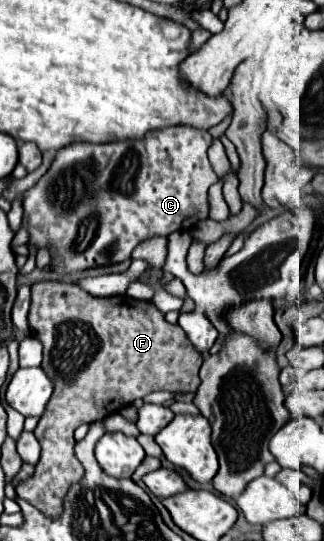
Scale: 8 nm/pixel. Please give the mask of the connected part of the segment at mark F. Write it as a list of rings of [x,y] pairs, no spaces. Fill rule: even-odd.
[[[36,282],[32,286],[32,306],[28,314],[28,326],[36,340],[44,346],[42,370],[54,380],[54,392],[46,406],[46,412],[34,428],[34,436],[42,446],[42,458],[34,470],[34,476],[16,488],[16,494],[34,504],[46,516],[58,516],[62,512],[62,500],[70,490],[70,484],[82,480],[82,464],[74,456],[74,430],[80,424],[90,424],[118,412],[122,406],[144,398],[150,392],[196,392],[200,386],[198,370],[202,356],[192,348],[186,332],[178,324],[164,320],[164,314],[146,300],[134,300],[130,296],[94,298],[80,286],[68,286],[58,282]]]

